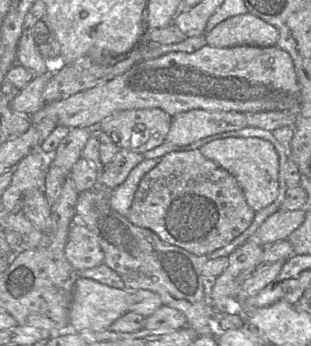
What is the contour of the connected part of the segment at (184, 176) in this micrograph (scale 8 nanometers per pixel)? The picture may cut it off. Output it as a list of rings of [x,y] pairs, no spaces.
[[[194,149],[173,151],[160,158],[159,163],[141,179],[127,218],[135,226],[151,230],[163,242],[205,257],[242,234],[252,223],[254,215],[255,211],[248,205],[235,177],[206,158],[200,149]]]

